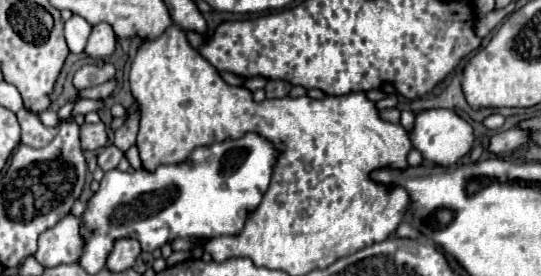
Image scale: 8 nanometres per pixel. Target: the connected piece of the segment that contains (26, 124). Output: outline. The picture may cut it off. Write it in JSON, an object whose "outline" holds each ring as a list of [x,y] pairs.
{"outline":[[[20,109],[16,113],[18,117],[18,123],[20,123],[20,129],[22,129],[22,143],[28,145],[28,147],[34,147],[34,149],[40,149],[44,145],[48,145],[56,133],[58,133],[58,125],[56,127],[44,127],[38,119],[38,115],[30,113],[28,109]]]}

